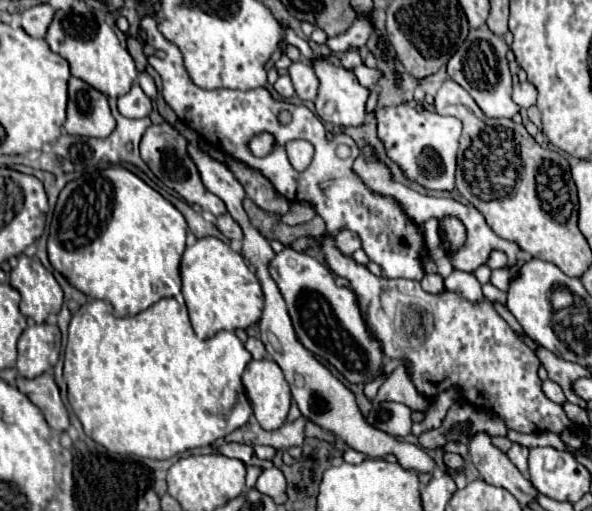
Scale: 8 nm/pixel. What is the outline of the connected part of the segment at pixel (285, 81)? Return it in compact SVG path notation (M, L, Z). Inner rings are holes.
M279 76L279 80L277 80L273 86L275 86L275 90L279 92L279 96L285 98L285 100L289 100L289 98L293 96L293 92L295 92L289 76Z

